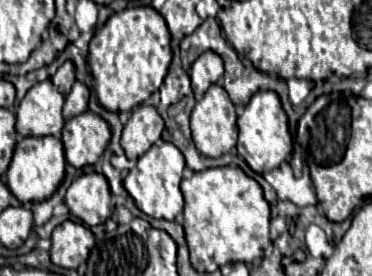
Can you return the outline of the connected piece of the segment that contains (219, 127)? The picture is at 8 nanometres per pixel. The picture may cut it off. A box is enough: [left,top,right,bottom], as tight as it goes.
[190,85,237,157]

